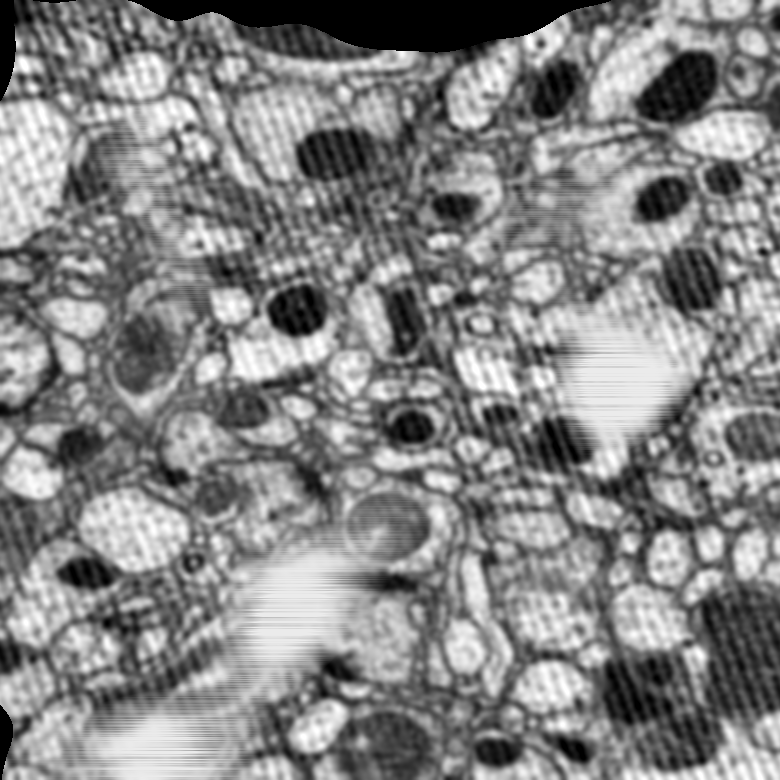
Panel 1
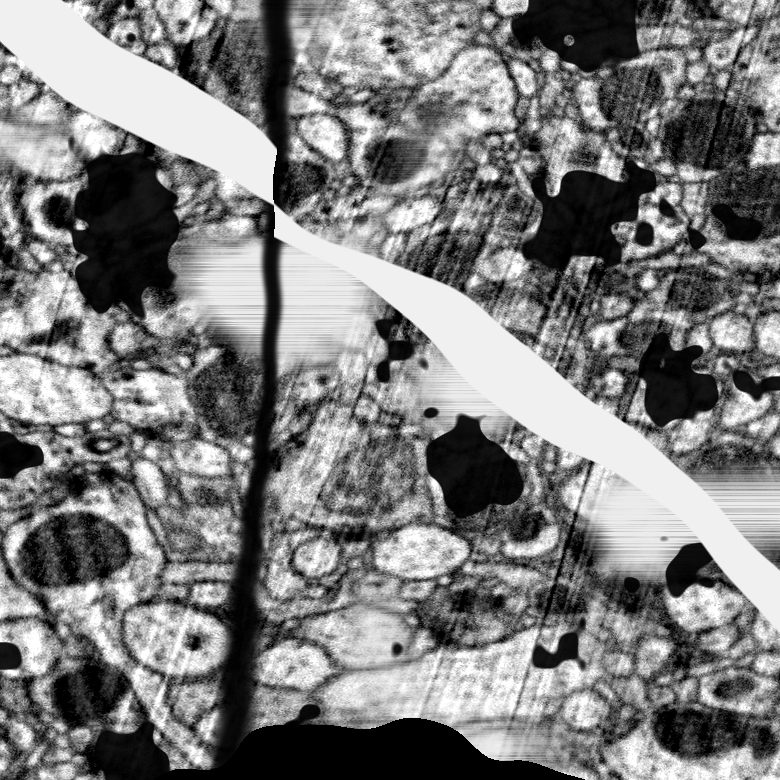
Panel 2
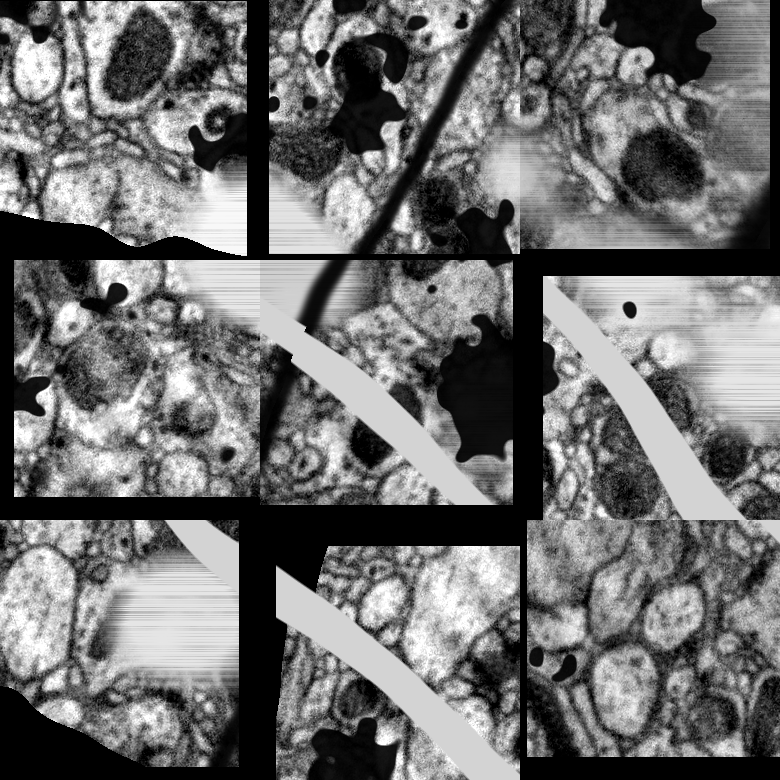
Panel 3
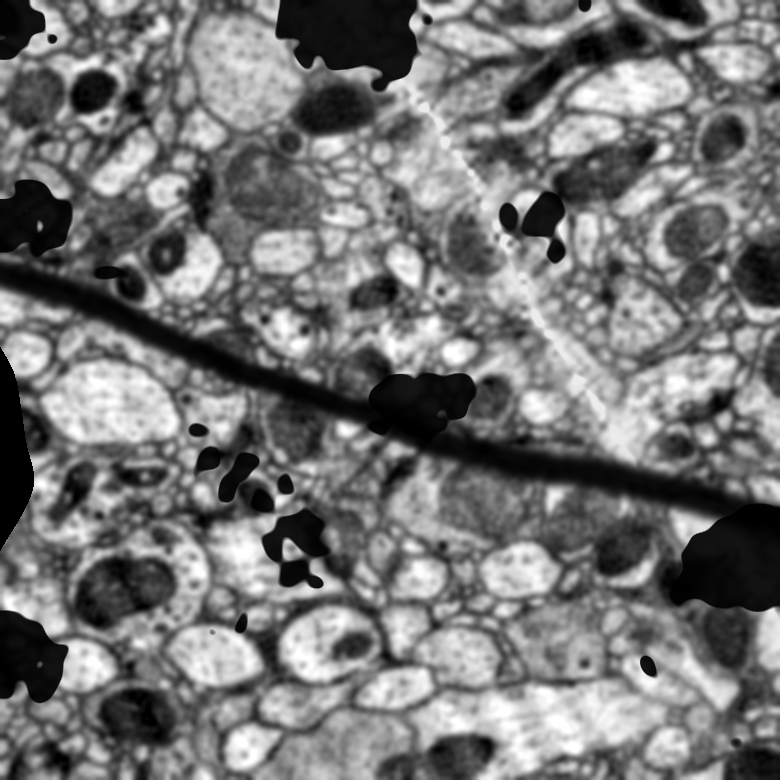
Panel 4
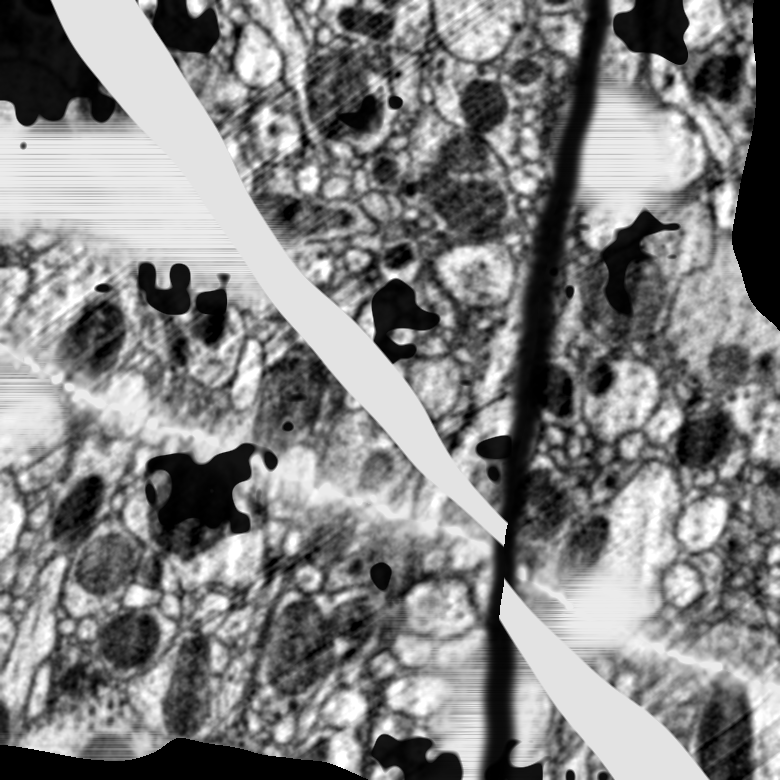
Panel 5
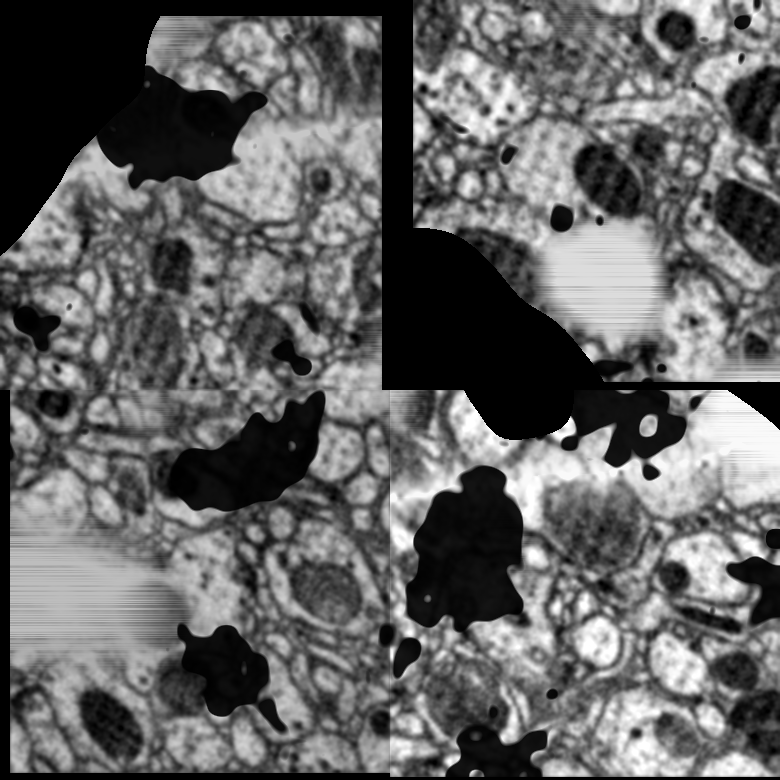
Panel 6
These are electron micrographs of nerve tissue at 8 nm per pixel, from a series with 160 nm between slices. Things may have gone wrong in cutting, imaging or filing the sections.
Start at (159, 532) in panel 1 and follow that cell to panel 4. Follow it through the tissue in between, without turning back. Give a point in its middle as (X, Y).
(107, 402)

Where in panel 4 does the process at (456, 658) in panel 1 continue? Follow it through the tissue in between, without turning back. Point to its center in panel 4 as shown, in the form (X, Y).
(421, 578)

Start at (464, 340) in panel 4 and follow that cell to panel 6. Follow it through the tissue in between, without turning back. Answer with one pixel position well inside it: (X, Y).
(107, 510)

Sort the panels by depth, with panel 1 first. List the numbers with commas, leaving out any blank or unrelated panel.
1, 6, 5, 3, 2, 4

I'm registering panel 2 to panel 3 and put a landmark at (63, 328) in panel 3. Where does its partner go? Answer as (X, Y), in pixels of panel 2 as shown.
(525, 539)

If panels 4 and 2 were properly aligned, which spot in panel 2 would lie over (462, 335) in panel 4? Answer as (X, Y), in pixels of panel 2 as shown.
(403, 204)

